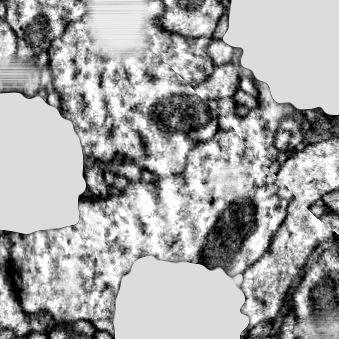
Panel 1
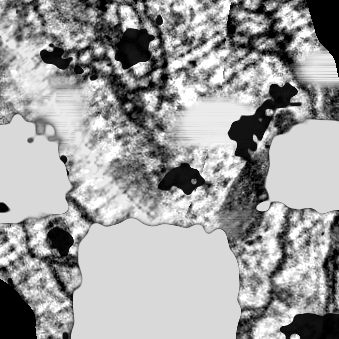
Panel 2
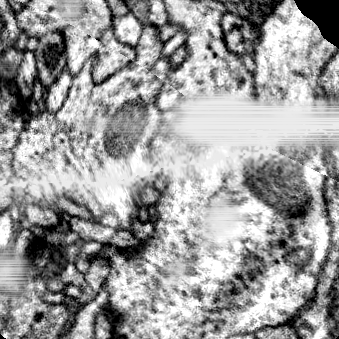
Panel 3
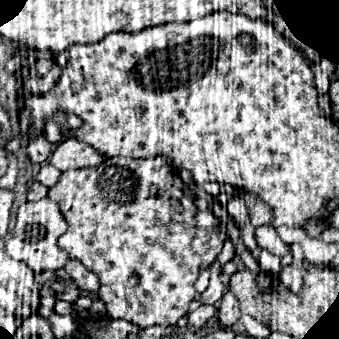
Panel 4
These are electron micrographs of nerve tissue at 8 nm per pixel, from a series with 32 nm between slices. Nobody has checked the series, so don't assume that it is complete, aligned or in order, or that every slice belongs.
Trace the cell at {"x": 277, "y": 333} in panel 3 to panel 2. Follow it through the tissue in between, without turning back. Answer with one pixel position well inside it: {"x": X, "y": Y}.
{"x": 264, "y": 42}

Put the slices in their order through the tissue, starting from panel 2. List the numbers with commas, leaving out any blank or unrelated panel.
2, 4, 1, 3

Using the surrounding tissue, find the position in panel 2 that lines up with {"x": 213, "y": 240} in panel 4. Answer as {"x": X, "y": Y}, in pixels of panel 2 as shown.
{"x": 103, "y": 83}

